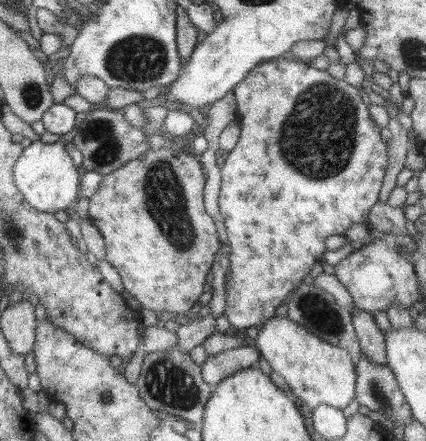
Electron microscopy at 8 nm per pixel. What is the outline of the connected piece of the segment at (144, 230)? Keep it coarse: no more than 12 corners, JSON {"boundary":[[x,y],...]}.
{"boundary":[[191,150],[105,175],[89,219],[143,309],[198,303],[221,245]]}

